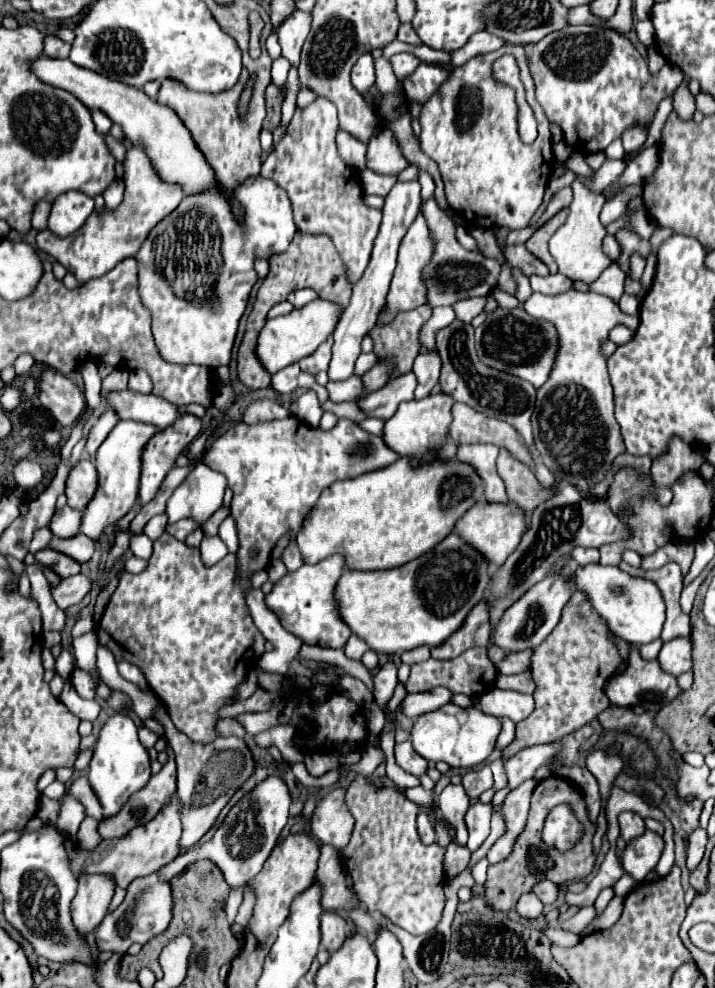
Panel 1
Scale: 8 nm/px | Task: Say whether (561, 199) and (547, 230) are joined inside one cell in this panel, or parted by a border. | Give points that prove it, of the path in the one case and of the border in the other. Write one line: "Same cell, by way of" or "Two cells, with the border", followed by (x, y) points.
Two cells, with the border (535, 231), (548, 222), (552, 216), (560, 212), (560, 210), (569, 207)

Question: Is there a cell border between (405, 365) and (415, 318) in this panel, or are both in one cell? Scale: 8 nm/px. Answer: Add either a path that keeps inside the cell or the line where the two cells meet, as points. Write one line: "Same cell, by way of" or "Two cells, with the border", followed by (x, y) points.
Same cell, by way of (406, 362)

